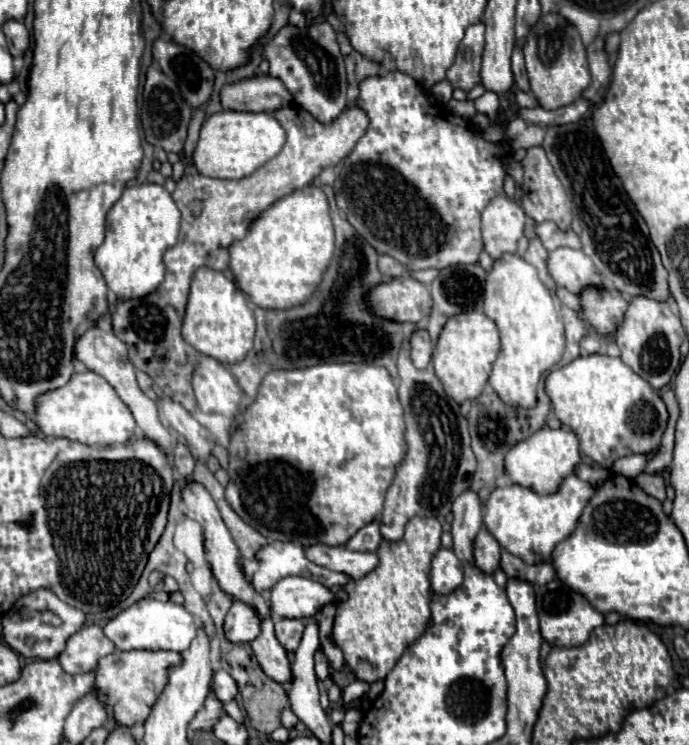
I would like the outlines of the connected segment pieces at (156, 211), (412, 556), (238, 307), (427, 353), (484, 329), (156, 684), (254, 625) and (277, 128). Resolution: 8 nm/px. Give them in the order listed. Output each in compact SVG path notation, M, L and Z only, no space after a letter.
M146 183L146 185L130 185L124 189L122 197L114 203L114 207L108 211L106 217L106 239L104 243L96 249L94 263L102 271L108 289L118 297L118 299L140 299L144 295L150 295L160 287L164 281L164 261L162 255L166 249L174 247L178 241L178 231L180 231L180 211L170 197L170 193L162 185Z
M436 517L410 519L402 541L380 543L380 565L362 581L350 581L344 587L350 599L340 603L332 639L342 649L356 679L366 683L386 679L406 647L426 631L430 621L430 561L440 549L440 535L442 525Z
M212 269L196 271L190 287L182 337L192 347L196 347L200 355L220 359L220 363L224 365L234 365L240 363L246 357L246 353L252 349L254 331L256 331L254 313L248 307L244 293L240 293L240 289L236 289L236 285L230 279L226 279L224 273L220 271L212 271Z
M414 329L410 335L410 359L418 369L426 369L432 359L432 341L426 329Z
M472 311L472 313L460 313L460 315L450 317L434 349L436 377L444 385L446 395L452 397L456 403L476 399L490 377L492 363L498 357L498 351L500 351L498 327L484 313Z
M118 651L100 659L96 671L96 689L104 699L110 717L122 727L134 727L144 723L158 695L168 683L168 671L182 663L182 655L174 651Z
M234 601L224 623L226 639L232 643L248 643L260 635L260 617L254 607L244 601Z
M220 111L208 117L202 125L200 139L194 151L194 167L206 177L238 181L252 175L258 167L276 157L282 151L284 139L286 131L274 115Z

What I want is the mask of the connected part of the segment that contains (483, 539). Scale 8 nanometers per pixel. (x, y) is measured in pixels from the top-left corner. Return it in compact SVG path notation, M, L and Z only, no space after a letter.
M482 527L476 535L476 541L474 541L474 561L476 561L476 565L484 573L492 575L500 567L500 551L502 551L502 547L496 541L496 537L486 527Z

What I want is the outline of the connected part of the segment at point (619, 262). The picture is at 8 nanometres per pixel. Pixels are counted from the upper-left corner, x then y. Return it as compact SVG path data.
M584 119L572 125L548 127L542 147L556 177L564 185L574 217L582 225L582 251L596 263L604 279L610 281L624 297L646 295L658 301L668 299L668 273L660 263L660 255L650 239L648 227L612 171L590 121Z

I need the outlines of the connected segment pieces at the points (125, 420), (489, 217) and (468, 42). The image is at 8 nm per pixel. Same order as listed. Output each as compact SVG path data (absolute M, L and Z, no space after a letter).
M92 371L74 373L64 387L40 395L36 405L34 421L44 435L66 437L84 445L120 445L136 433L136 421L128 411L128 405L104 377Z
M500 195L488 203L482 211L482 237L484 249L492 259L500 259L504 253L516 253L518 241L524 235L524 211Z
M476 23L468 27L462 47L458 47L456 63L448 69L446 79L452 83L452 87L470 91L480 83L482 53L484 53L484 25Z

